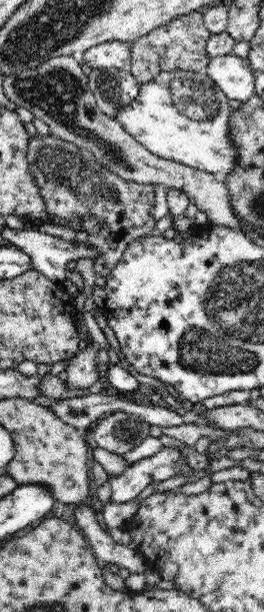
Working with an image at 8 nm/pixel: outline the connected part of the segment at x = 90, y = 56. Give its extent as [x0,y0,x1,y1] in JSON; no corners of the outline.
[81,40,131,72]

